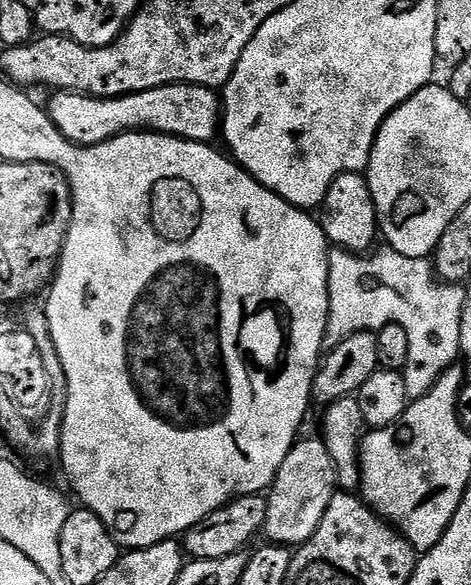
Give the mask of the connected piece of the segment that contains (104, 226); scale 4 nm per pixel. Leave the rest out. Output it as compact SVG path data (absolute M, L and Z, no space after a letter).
M130 131L123 135L116 135L114 139L108 139L106 143L100 143L94 147L77 147L75 161L70 162L67 172L69 194L73 197L73 216L51 286L47 291L49 304L43 307L45 320L49 322L49 336L59 353L59 361L63 365L65 374L65 410L61 417L59 460L61 459L62 465L65 466L65 475L69 478L74 493L85 502L82 503L84 510L95 513L95 517L99 517L99 521L107 525L118 548L121 549L150 547L168 539L177 539L184 536L185 532L190 531L195 525L199 525L199 521L203 521L211 513L232 503L234 499L243 495L259 495L268 492L279 473L279 465L283 465L283 457L287 457L287 453L302 434L301 422L304 421L305 414L309 411L309 403L311 404L313 399L313 378L317 376L317 369L323 358L325 330L329 316L329 253L331 250L331 244L325 237L324 229L316 218L313 220L309 216L312 214L308 210L292 207L276 193L268 191L258 179L251 178L228 154L220 155L215 148L216 146L208 143L178 139L175 135Z

